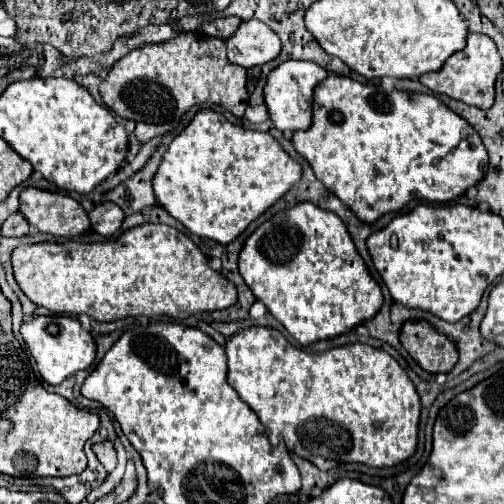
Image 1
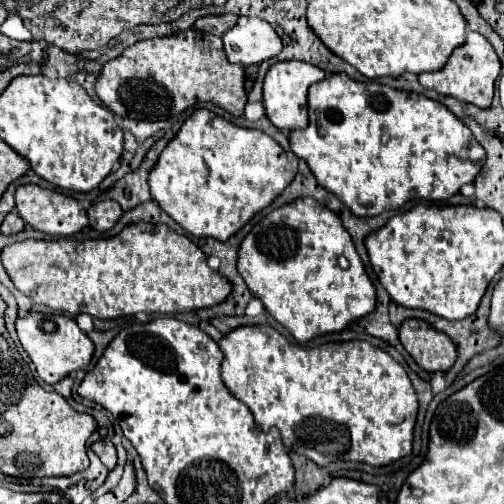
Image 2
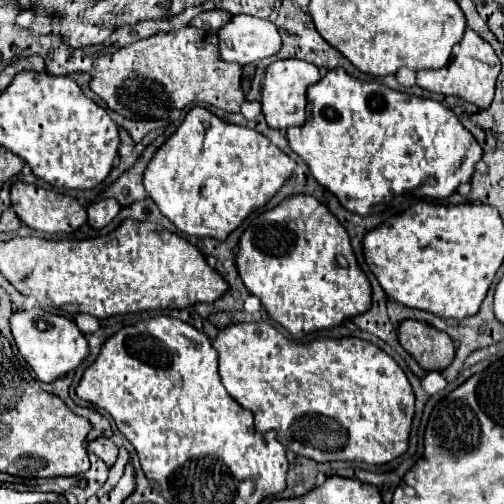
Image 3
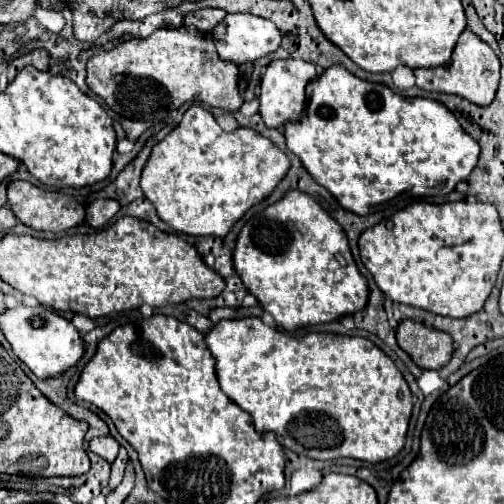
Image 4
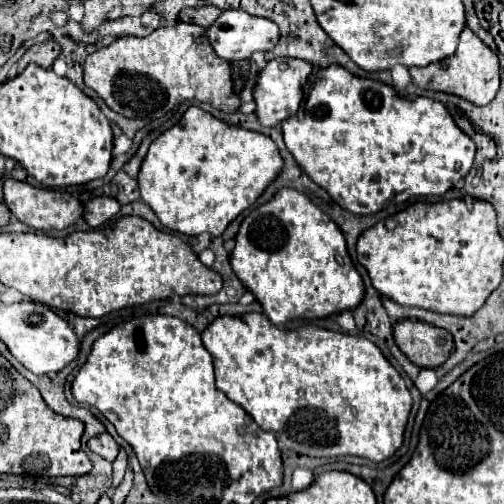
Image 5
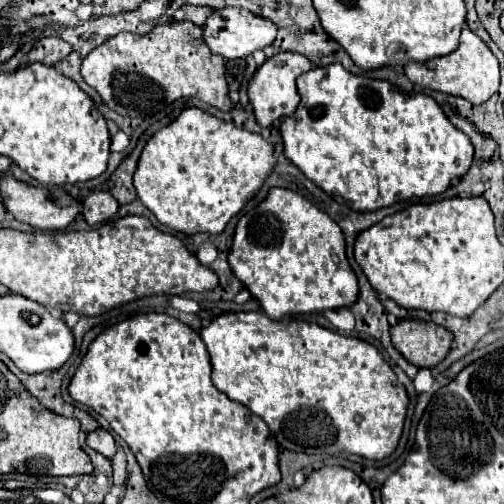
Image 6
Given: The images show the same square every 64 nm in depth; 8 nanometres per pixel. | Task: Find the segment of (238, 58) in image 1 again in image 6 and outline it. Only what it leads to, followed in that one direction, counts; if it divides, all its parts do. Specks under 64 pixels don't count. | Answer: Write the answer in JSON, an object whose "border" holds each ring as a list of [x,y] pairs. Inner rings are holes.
{"border":[[[224,8],[224,10],[214,10],[214,14],[206,20],[204,24],[204,40],[208,42],[208,48],[226,58],[226,60],[236,60],[236,58],[246,58],[254,50],[262,50],[270,46],[276,40],[276,24],[272,20],[256,16],[244,8]]]}

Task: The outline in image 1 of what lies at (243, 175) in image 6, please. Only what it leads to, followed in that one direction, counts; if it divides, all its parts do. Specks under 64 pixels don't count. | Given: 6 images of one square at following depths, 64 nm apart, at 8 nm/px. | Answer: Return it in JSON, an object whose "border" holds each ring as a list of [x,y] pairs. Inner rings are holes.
{"border":[[[204,108],[170,144],[152,180],[152,186],[158,204],[170,216],[180,220],[194,236],[228,244],[240,236],[252,220],[262,216],[278,198],[282,198],[300,178],[302,166],[282,150],[274,136],[268,136],[268,132],[246,130],[242,126],[230,124],[220,112]]]}

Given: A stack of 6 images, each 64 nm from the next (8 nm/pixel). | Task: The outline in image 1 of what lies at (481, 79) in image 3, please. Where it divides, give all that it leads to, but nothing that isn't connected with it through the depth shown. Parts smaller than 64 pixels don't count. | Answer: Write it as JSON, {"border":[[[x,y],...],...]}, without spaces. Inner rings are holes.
{"border":[[[470,34],[464,50],[450,56],[448,62],[444,64],[444,68],[440,68],[440,72],[420,76],[420,82],[436,94],[446,94],[464,104],[488,110],[494,104],[494,96],[496,96],[494,84],[496,84],[496,78],[500,72],[502,72],[502,58],[500,58],[500,52],[498,52],[494,40],[486,34]]]}

